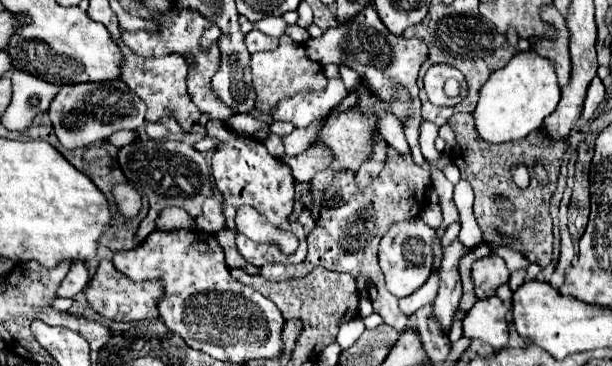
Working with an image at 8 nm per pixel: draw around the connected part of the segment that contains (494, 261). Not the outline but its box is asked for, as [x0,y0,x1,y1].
[471,255,509,299]

